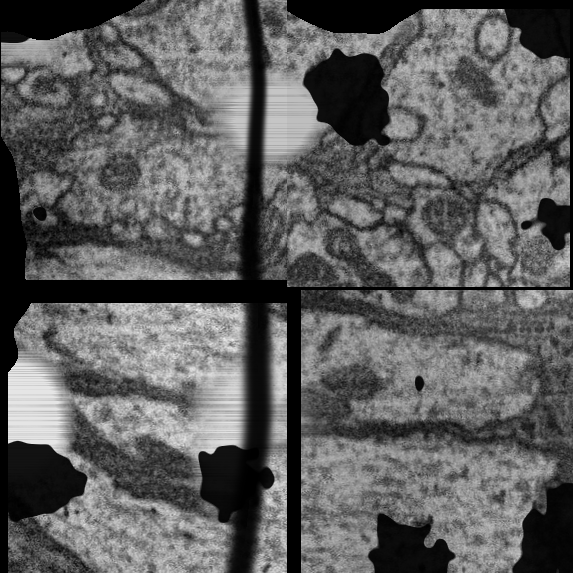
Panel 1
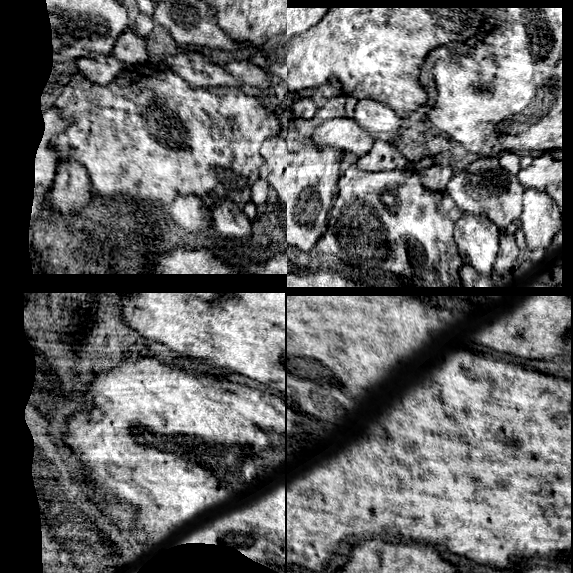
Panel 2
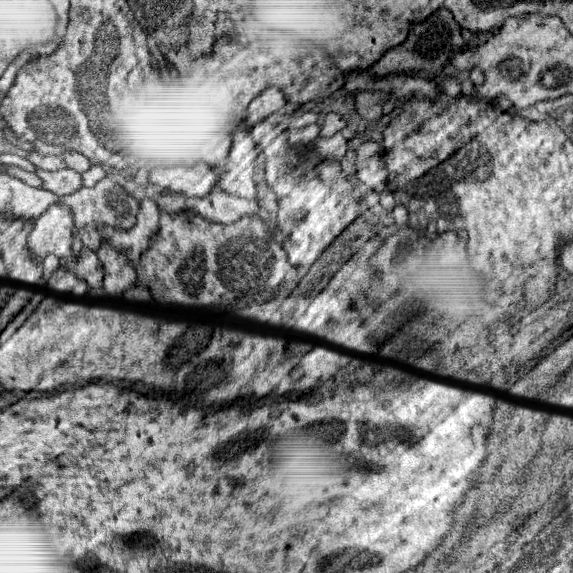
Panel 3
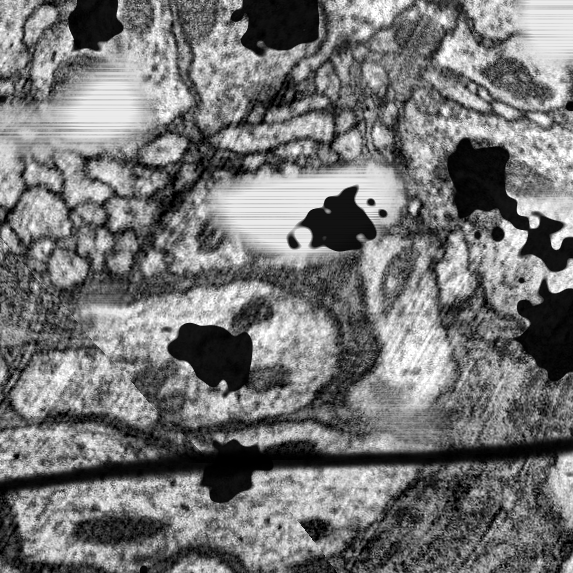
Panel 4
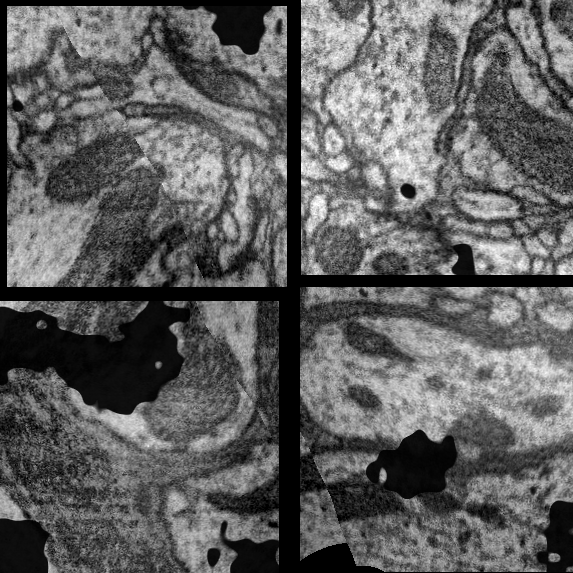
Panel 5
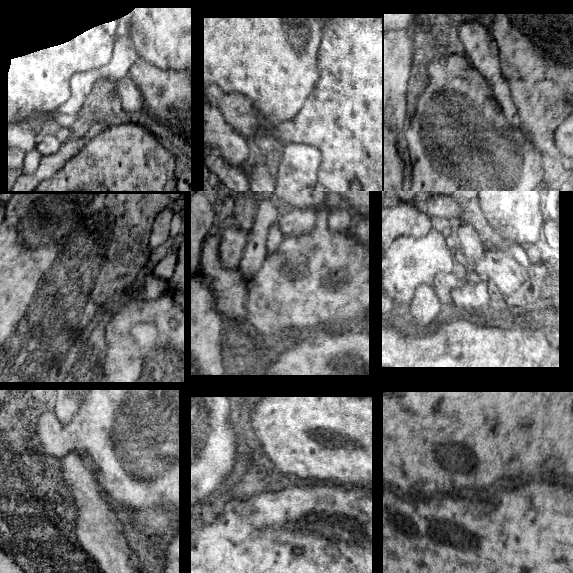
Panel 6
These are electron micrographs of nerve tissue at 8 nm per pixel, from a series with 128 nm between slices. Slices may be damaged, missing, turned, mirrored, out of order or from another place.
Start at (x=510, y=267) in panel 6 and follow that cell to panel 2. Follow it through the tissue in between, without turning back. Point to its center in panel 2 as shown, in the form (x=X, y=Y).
(x=540, y=221)

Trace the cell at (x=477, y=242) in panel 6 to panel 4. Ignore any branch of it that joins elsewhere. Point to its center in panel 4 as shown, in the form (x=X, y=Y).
(x=42, y=153)

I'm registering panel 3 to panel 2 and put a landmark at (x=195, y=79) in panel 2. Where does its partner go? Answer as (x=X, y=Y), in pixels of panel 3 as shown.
(x=441, y=95)

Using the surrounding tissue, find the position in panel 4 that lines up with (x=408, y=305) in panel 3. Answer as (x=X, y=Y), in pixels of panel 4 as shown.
(x=429, y=298)

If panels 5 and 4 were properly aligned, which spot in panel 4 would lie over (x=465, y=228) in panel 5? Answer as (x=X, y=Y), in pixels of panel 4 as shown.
(x=158, y=186)

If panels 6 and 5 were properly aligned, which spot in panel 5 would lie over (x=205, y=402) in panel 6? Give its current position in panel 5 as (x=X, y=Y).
(x=260, y=395)

